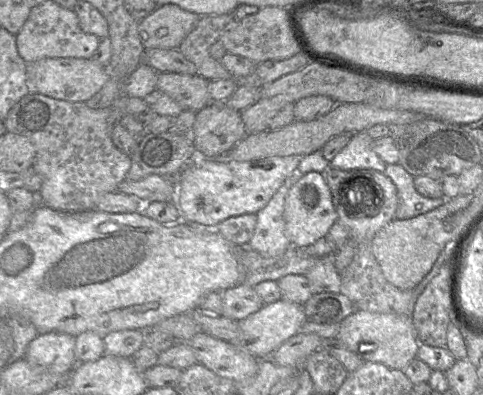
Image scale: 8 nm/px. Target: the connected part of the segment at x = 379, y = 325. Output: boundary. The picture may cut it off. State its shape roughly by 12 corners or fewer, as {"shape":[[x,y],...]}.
{"shape":[[356,310],[335,338],[402,371],[420,345],[411,317]]}

